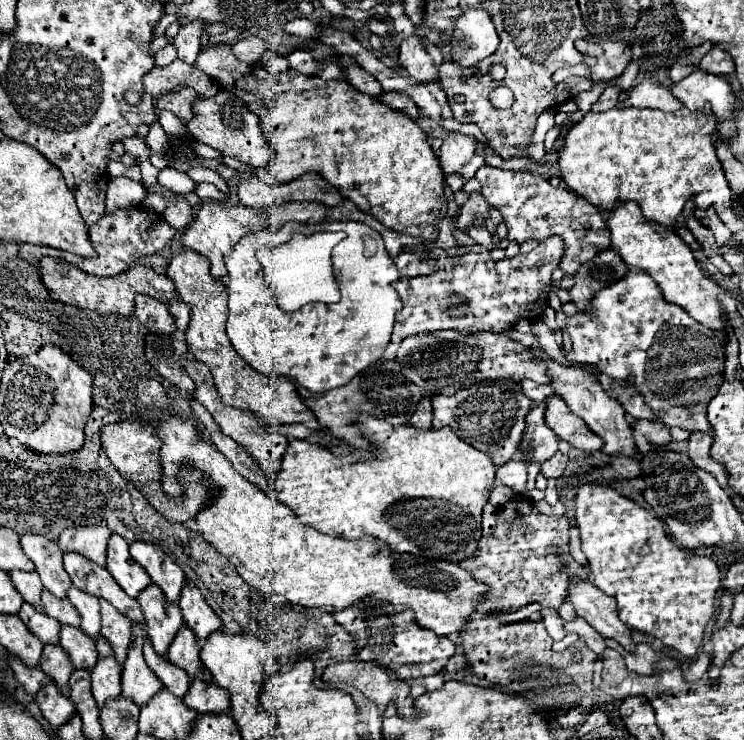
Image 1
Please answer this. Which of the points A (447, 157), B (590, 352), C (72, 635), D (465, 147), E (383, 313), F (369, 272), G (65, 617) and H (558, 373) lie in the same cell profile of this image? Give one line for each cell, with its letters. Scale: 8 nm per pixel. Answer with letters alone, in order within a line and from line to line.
A D
B
C
E F
G
H

